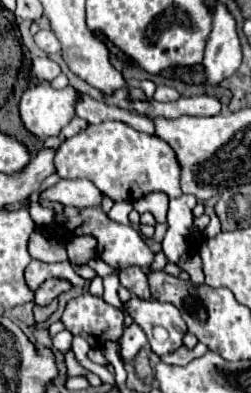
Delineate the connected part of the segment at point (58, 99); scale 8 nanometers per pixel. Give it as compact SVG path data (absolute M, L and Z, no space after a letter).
M39 84L21 96L19 112L25 128L37 138L59 136L63 126L75 118L75 102L79 102L79 90L67 86L63 90L51 88L51 84Z

